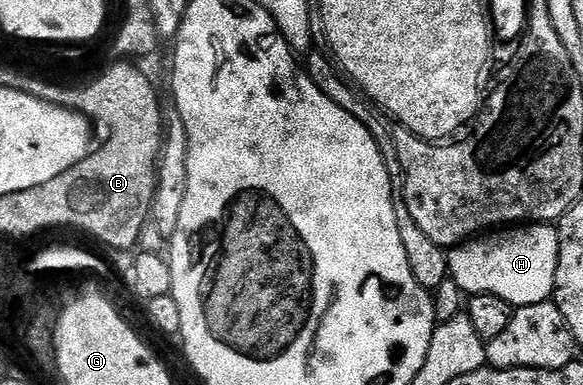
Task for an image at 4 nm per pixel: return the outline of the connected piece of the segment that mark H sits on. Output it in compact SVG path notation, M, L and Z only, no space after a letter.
M523 223L502 231L468 239L447 253L450 280L463 289L464 294L497 295L505 303L532 305L548 300L555 292L559 230L551 223Z

